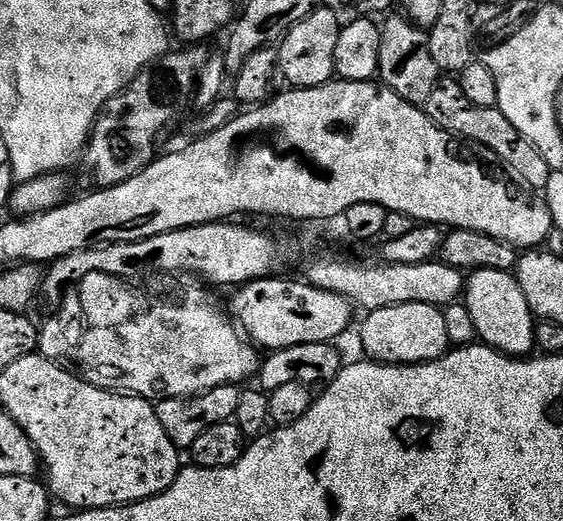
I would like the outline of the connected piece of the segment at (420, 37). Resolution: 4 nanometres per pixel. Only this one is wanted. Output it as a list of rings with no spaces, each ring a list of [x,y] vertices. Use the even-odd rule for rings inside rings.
[[[390,16],[389,22],[384,22],[381,31],[381,46],[379,47],[379,74],[380,84],[386,85],[399,99],[407,99],[407,103],[421,107],[425,100],[435,91],[438,81],[442,80],[441,68],[431,59],[429,50],[429,35],[424,29],[413,24],[408,17]]]

